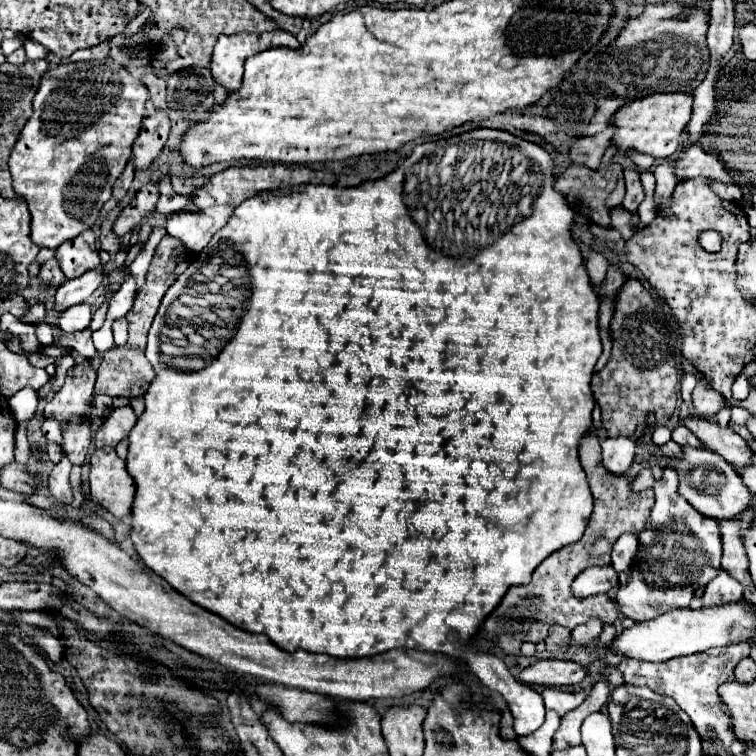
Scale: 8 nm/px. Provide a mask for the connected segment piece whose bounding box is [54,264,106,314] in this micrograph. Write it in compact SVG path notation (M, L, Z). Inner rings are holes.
M96 266L92 270L88 270L84 276L76 278L76 280L68 280L64 282L58 292L56 292L56 314L60 314L62 310L74 306L74 304L82 304L106 278L106 270L104 266Z

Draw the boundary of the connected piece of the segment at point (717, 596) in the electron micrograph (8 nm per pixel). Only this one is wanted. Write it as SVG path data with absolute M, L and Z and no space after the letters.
M720 570L720 574L704 588L702 606L704 608L710 608L710 606L714 608L714 606L740 602L740 600L742 600L740 582L736 582L732 576L728 576L728 574L724 574L724 570Z

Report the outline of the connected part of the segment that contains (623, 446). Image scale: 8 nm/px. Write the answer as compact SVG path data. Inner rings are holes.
M616 436L616 438L604 438L602 440L602 464L614 472L624 474L632 460L634 460L634 439Z

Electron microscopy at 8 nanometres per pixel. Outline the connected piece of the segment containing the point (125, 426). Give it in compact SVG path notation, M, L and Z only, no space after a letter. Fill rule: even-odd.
M130 406L124 408L114 408L102 422L102 426L94 434L94 444L98 448L102 446L116 446L122 438L130 434L130 430L136 424L136 414Z

